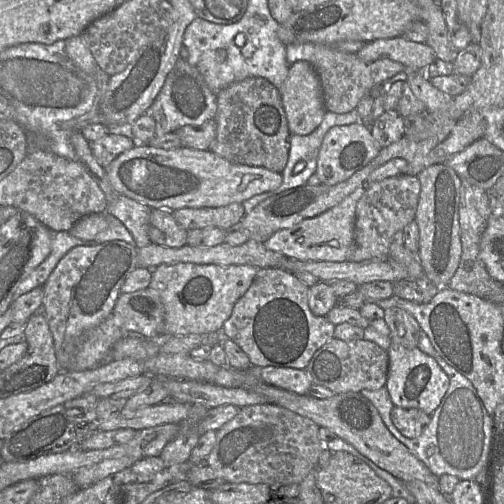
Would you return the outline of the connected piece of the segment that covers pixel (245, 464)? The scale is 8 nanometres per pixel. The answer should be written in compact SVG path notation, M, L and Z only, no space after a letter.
M272 403L244 406L217 431L213 448L202 463L208 464L221 480L228 483L274 485L279 489L298 490L305 477L312 470L318 470L319 456L324 448L318 435L319 428L309 418Z

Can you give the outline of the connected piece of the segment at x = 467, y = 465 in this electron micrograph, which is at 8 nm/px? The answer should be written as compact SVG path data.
M438 354L434 357L440 368L450 379L450 386L439 406L431 415L432 419L423 434L415 439L404 437L394 426L391 411L394 407L389 392L384 387L378 390L363 389L360 392L377 408L389 432L402 443L411 454L425 464L437 477L444 474L458 477L460 480L473 480L484 469L479 486L485 489L485 482L490 474L493 459L496 454L496 444L493 438L493 418L488 413L474 385L445 362Z

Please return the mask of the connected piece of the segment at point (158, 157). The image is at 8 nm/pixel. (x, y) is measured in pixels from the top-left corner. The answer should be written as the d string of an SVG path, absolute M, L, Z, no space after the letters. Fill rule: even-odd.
M135 145L114 159L105 171L119 195L147 205L152 210L172 212L182 208L217 208L243 203L253 196L275 190L283 183L281 173L263 167L234 164L210 150L187 147L164 150Z

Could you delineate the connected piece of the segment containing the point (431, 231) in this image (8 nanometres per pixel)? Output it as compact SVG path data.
M446 163L426 167L419 174L421 184L415 221L419 228L418 260L427 278L438 288L446 287L456 272L462 254L459 206L461 178Z

